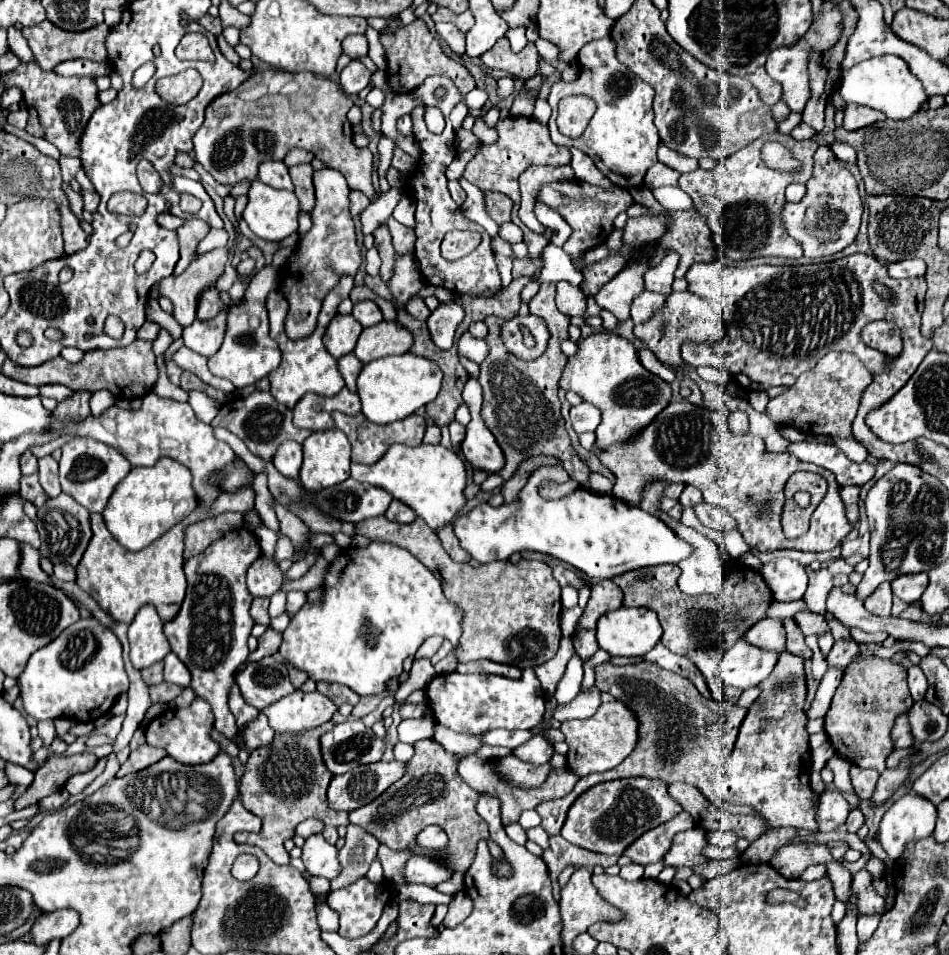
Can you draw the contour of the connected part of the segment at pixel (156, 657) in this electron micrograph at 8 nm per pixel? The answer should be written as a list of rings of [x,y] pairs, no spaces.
[[[143,605],[133,623],[129,625],[129,643],[131,643],[131,663],[137,669],[145,669],[155,661],[161,661],[171,649],[167,637],[163,635],[163,621],[159,619],[155,607]]]

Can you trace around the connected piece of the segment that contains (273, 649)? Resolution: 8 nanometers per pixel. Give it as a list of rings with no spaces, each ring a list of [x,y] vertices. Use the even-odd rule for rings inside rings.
[[[269,627],[269,629],[259,637],[259,647],[257,647],[253,653],[249,653],[249,657],[245,659],[243,667],[245,667],[247,663],[259,661],[259,659],[263,659],[263,657],[267,657],[267,655],[275,655],[275,653],[279,651],[279,645],[281,645],[281,633],[275,633],[275,631]]]

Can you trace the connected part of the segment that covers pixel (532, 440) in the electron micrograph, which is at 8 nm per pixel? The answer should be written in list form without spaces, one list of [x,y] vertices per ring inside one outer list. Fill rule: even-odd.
[[[543,283],[539,287],[539,293],[528,303],[529,313],[543,317],[547,327],[551,327],[551,341],[547,343],[547,351],[533,361],[517,359],[503,345],[499,331],[501,331],[501,325],[507,321],[505,317],[493,317],[493,315],[485,317],[485,325],[489,327],[489,335],[487,335],[489,355],[481,363],[481,375],[479,375],[479,383],[483,387],[481,417],[485,419],[487,427],[493,431],[495,439],[499,441],[507,457],[505,467],[499,471],[503,481],[507,481],[517,471],[523,459],[533,455],[553,455],[561,459],[571,479],[575,479],[581,485],[589,481],[589,467],[585,467],[575,455],[575,449],[571,447],[571,439],[565,431],[565,419],[561,419],[561,403],[557,397],[557,389],[559,389],[559,379],[567,363],[567,357],[563,355],[559,345],[565,339],[569,339],[569,333],[567,333],[569,317],[557,309],[555,296],[556,284]]]

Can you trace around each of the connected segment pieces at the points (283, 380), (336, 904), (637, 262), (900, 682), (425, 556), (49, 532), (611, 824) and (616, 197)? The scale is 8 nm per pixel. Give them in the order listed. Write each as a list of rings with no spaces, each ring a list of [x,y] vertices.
[[[345,275],[343,279],[339,279],[337,287],[333,287],[333,291],[327,293],[327,297],[323,299],[323,309],[321,309],[321,315],[319,315],[319,323],[317,323],[317,329],[313,335],[305,337],[305,339],[289,339],[285,335],[285,329],[283,329],[283,321],[285,321],[285,311],[289,311],[289,303],[287,299],[283,297],[281,289],[273,289],[269,295],[267,295],[267,311],[269,311],[269,321],[271,321],[271,337],[279,343],[279,349],[281,349],[281,365],[271,371],[269,375],[269,381],[271,381],[271,393],[273,397],[287,405],[289,409],[295,407],[295,403],[305,395],[305,393],[317,393],[317,395],[323,395],[323,397],[333,397],[337,395],[345,383],[343,383],[343,377],[337,369],[337,359],[333,359],[325,345],[323,345],[323,335],[325,335],[325,329],[329,325],[329,321],[337,315],[337,305],[343,301],[343,297],[349,297],[353,289],[353,277]]]
[[[361,877],[345,889],[331,891],[327,905],[339,913],[339,935],[357,939],[361,935],[367,935],[375,927],[390,899],[391,893],[387,887],[373,885],[365,877]]]
[[[633,257],[629,265],[617,273],[609,283],[601,287],[601,291],[595,295],[597,305],[603,309],[609,309],[619,321],[629,319],[629,307],[631,301],[645,289],[643,287],[643,273],[647,271],[647,263],[639,257]]]
[[[877,657],[851,663],[845,669],[841,685],[831,701],[831,709],[825,715],[825,733],[841,757],[859,767],[871,767],[879,773],[885,771],[885,759],[893,751],[891,727],[895,717],[905,713],[913,703],[905,677],[907,669],[903,665]]]
[[[379,515],[375,519],[355,523],[355,527],[357,535],[395,543],[411,551],[431,573],[439,573],[447,599],[465,611],[463,635],[459,645],[453,649],[459,663],[489,659],[517,669],[527,669],[545,663],[555,655],[561,639],[561,587],[547,563],[527,559],[521,559],[519,563],[495,561],[479,567],[455,563],[443,551],[437,535],[427,527],[427,523],[423,523],[423,519],[399,525],[385,519],[385,515]]]
[[[61,493],[55,499],[47,499],[45,505],[39,509],[37,529],[41,535],[41,547],[39,547],[41,557],[51,559],[53,563],[69,563],[75,567],[81,561],[81,557],[89,545],[89,539],[91,539],[89,511],[85,507],[81,507],[79,503],[75,503],[75,499],[71,499],[71,495]]]
[[[629,777],[599,783],[579,795],[577,801],[571,805],[561,829],[561,837],[577,847],[619,857],[643,833],[669,821],[669,817],[675,817],[681,811],[679,803],[671,799],[667,787],[669,785],[661,779],[647,777]]]
[[[571,179],[571,181],[555,181],[555,183],[547,183],[539,189],[539,193],[535,195],[535,201],[545,203],[547,207],[555,209],[573,229],[569,241],[565,243],[565,253],[571,255],[573,265],[583,267],[581,265],[581,255],[591,249],[597,247],[601,243],[605,243],[605,239],[609,237],[609,233],[613,231],[613,221],[619,213],[627,211],[629,205],[633,203],[629,191],[623,191],[621,187],[609,187],[609,189],[601,189],[597,185],[585,183],[581,179]]]

